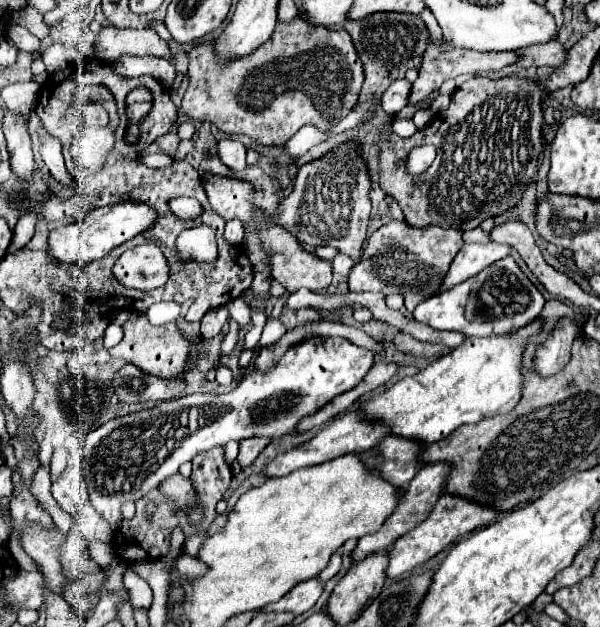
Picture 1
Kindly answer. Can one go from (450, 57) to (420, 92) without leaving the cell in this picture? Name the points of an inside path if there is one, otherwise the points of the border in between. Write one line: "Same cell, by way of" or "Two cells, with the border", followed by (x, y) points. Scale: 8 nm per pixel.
Same cell, by way of (441, 60)

